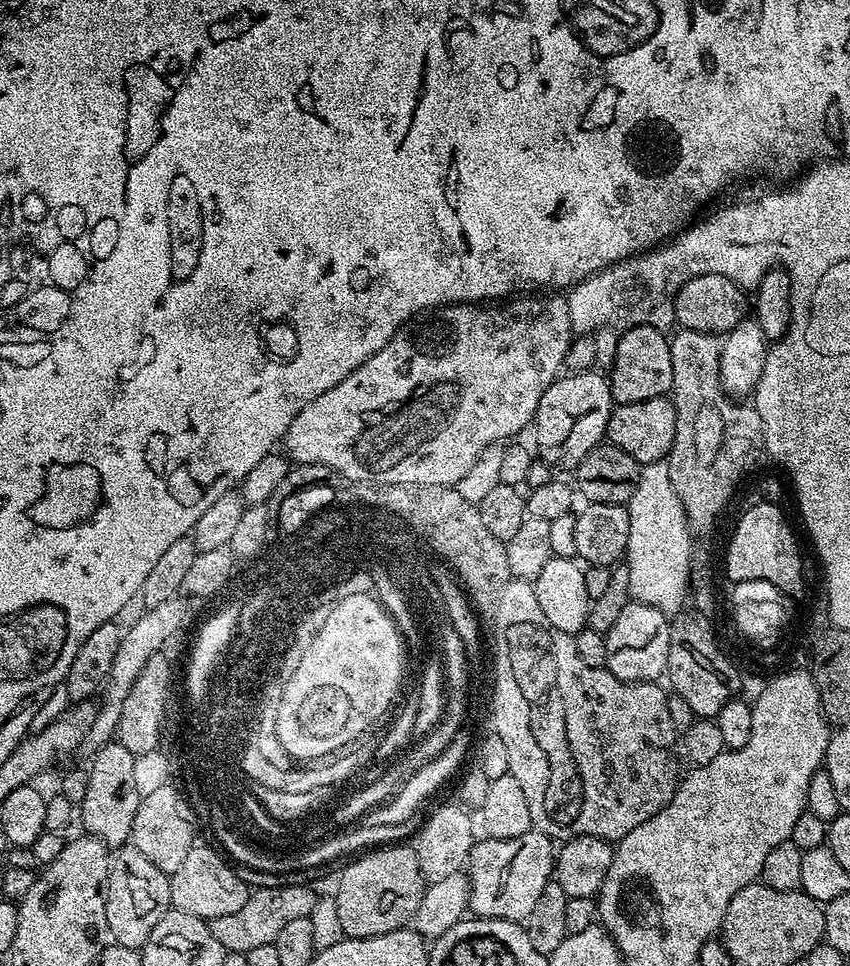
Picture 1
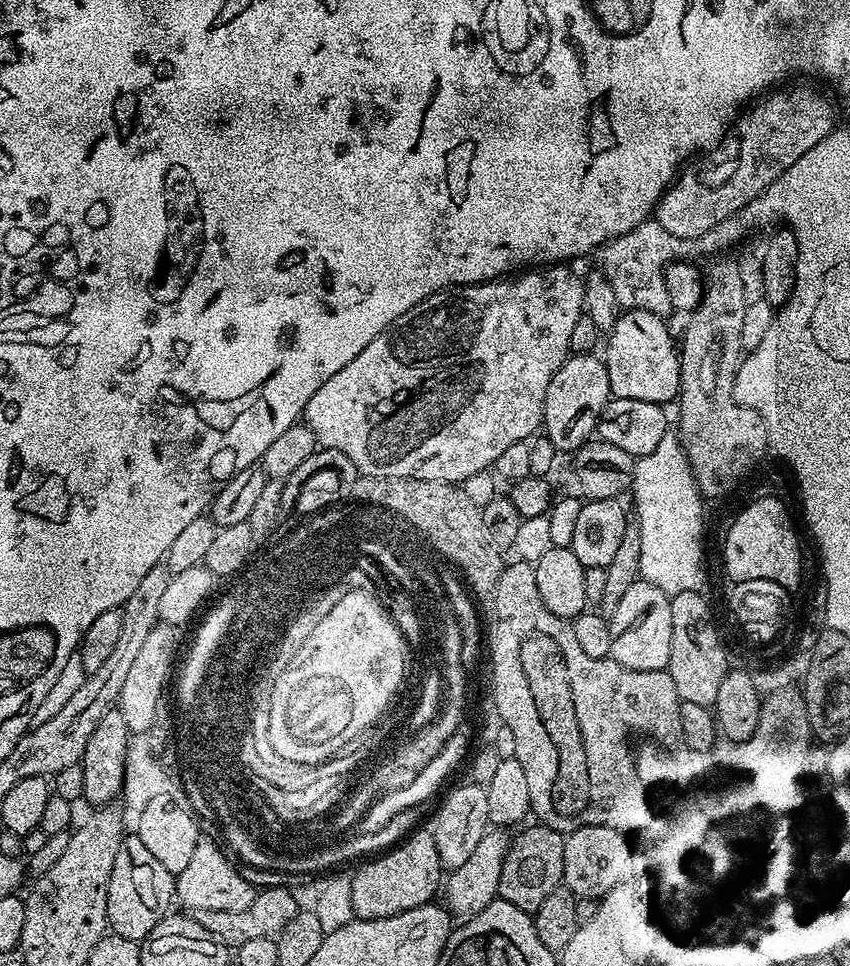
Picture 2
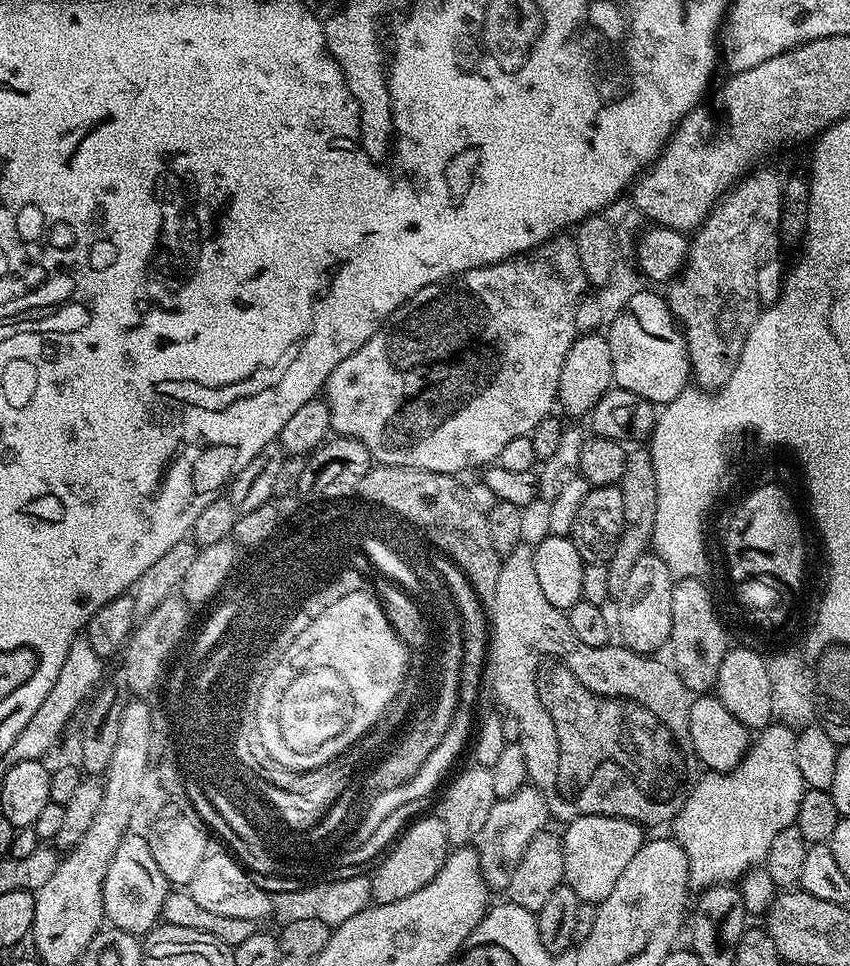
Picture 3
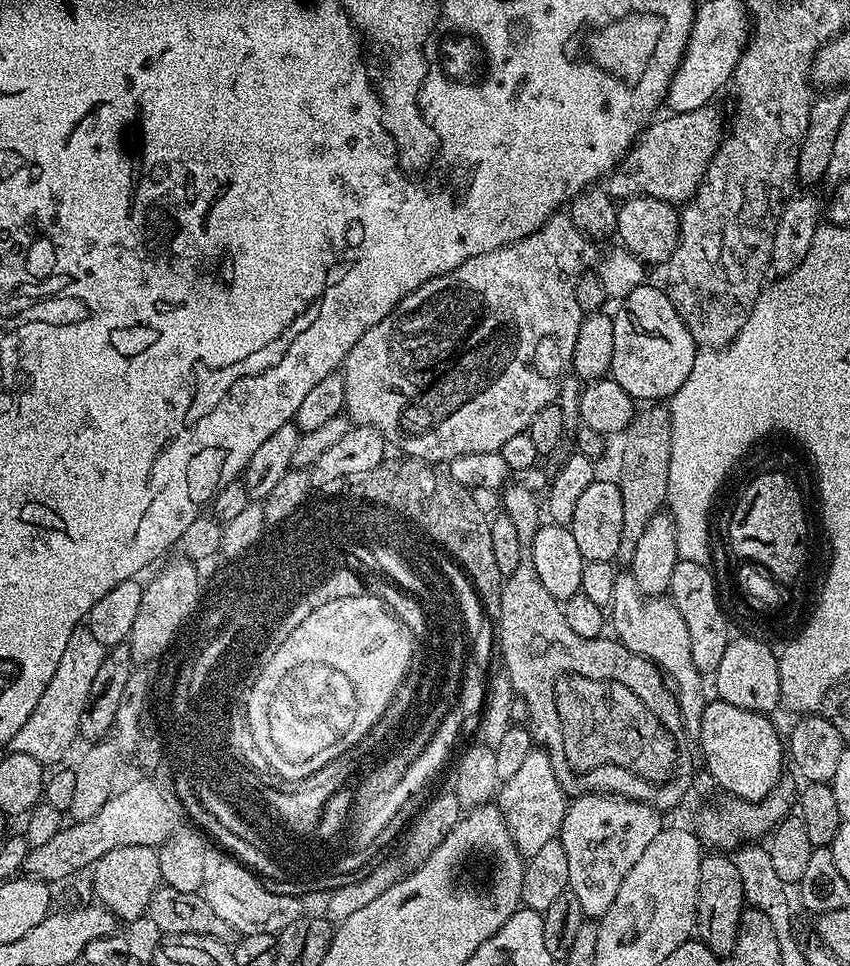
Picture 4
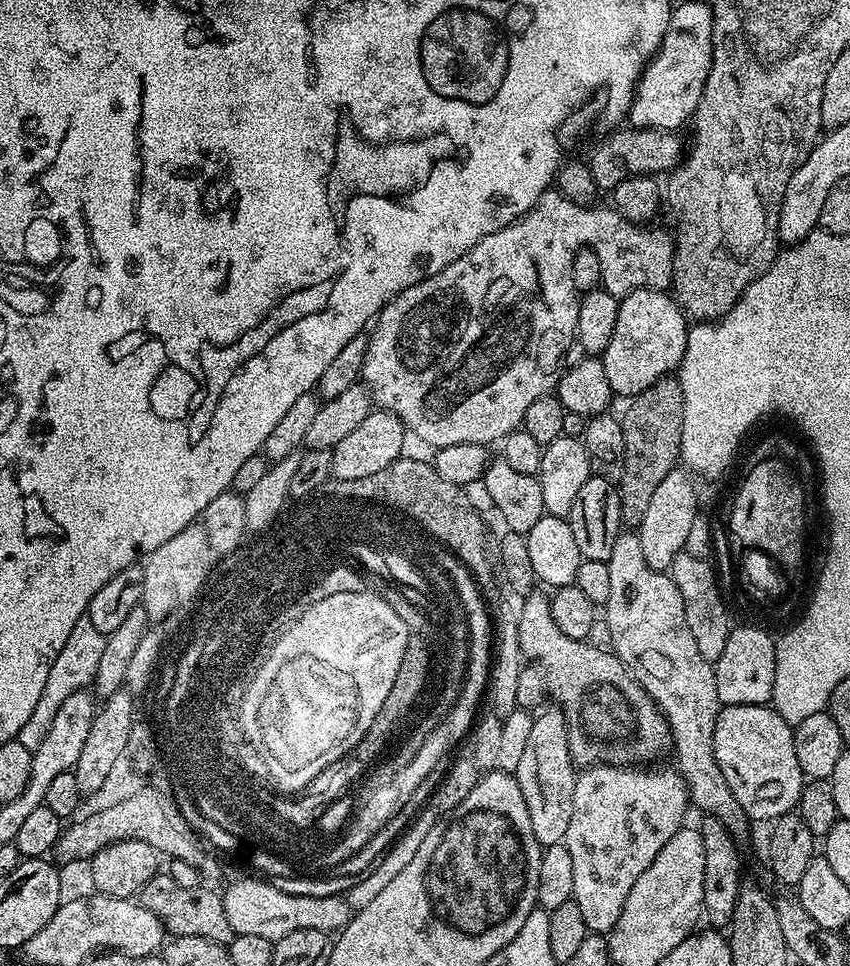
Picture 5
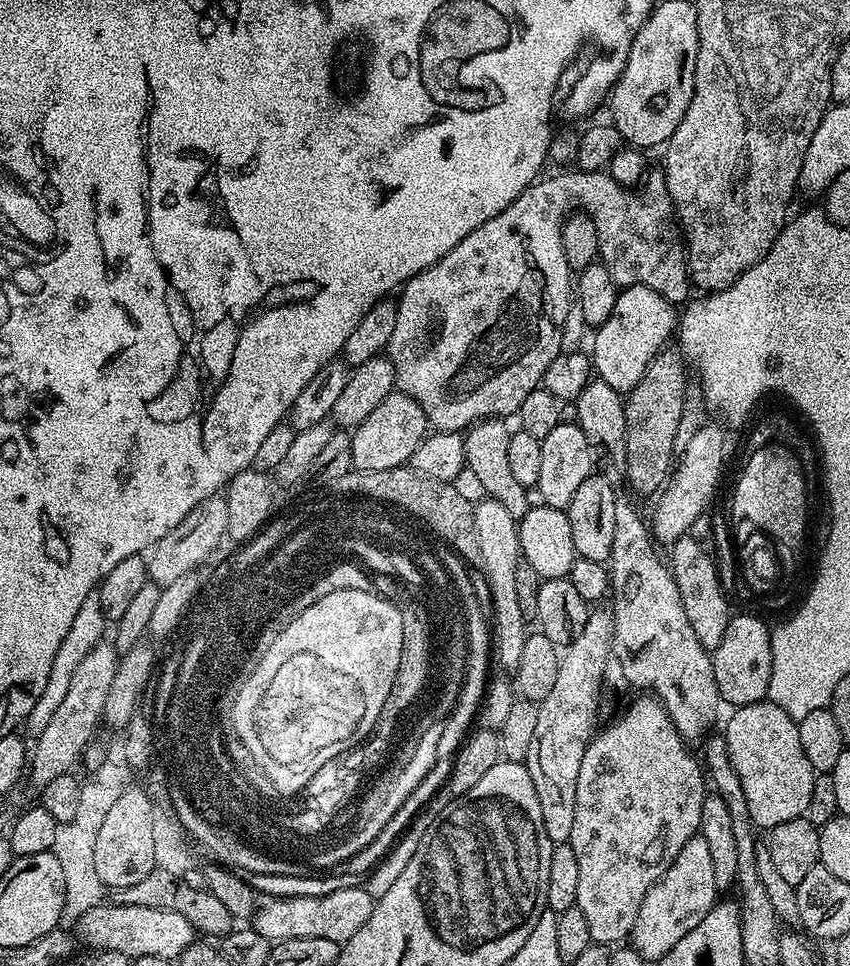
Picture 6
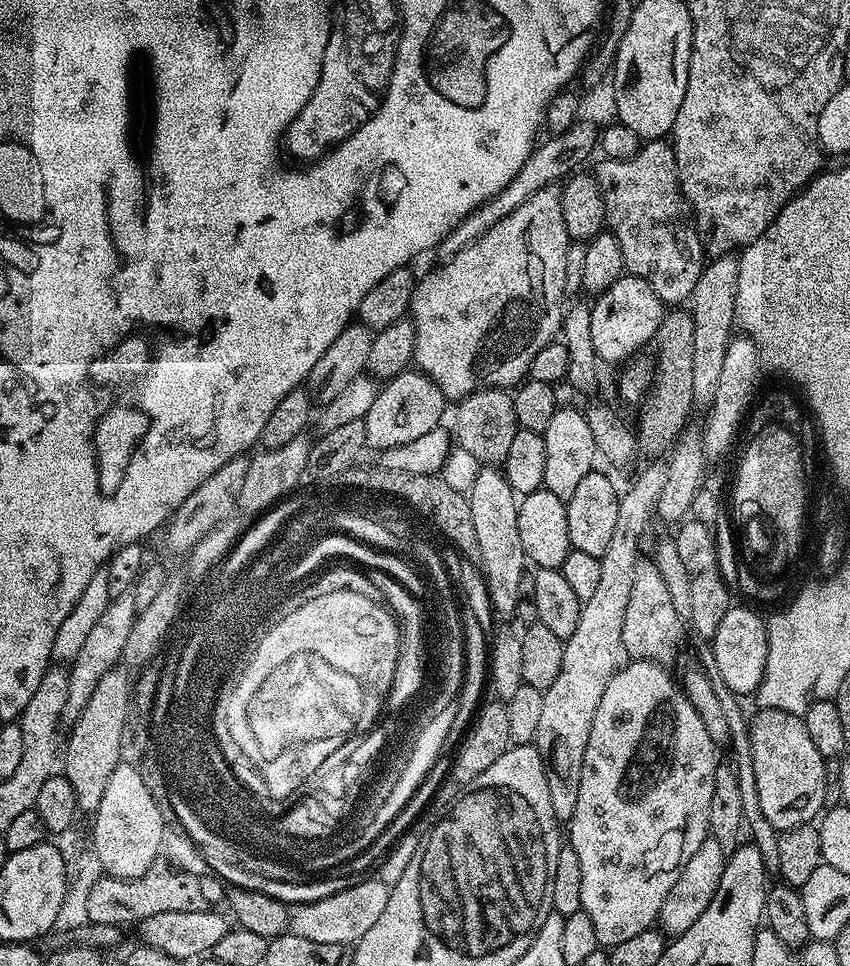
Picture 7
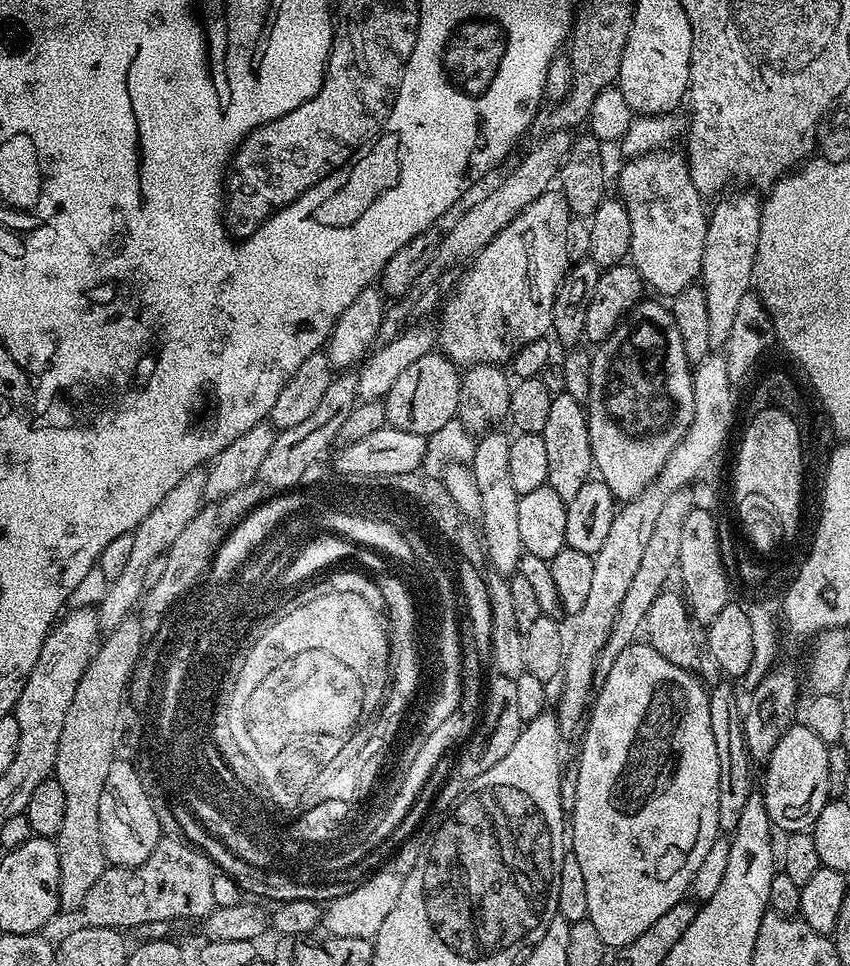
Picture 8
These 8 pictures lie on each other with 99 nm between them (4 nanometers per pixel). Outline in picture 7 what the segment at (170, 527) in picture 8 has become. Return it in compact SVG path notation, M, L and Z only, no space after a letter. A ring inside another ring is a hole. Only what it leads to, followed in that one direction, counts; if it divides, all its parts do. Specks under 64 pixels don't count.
M131 591L123 592L121 596L111 597L102 616L94 622L90 634L86 637L86 642L82 645L82 650L78 651L67 669L68 697L62 717L65 725L71 726L82 714L82 710L86 710L86 702L90 694L94 694L94 686L98 686L102 674L106 674L111 668L119 665L120 656L124 654L126 646L126 634L130 634L130 626L134 626L137 611Z

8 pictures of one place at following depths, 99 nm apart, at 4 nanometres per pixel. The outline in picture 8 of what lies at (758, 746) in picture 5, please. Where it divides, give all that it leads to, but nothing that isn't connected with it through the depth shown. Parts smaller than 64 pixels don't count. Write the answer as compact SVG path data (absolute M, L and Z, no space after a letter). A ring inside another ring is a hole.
M796 722L786 730L786 734L782 734L782 738L768 755L766 761L768 773L764 776L762 795L766 802L766 814L772 820L773 825L779 831L781 828L784 834L809 831L815 824L818 814L822 814L822 810L827 806L830 799L830 793L828 793L828 752L830 752L829 745L824 744L822 738L818 738L818 734L814 734L814 730Z

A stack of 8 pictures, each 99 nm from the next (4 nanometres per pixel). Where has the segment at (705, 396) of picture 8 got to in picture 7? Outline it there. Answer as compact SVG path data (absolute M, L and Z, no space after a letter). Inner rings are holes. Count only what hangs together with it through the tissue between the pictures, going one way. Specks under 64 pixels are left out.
M648 462L642 468L635 473L630 486L619 493L618 522L614 526L614 535L610 538L610 546L606 546L606 554L599 556L602 574L598 577L598 587L591 598L581 603L578 626L574 634L564 641L562 670L558 670L554 686L543 689L542 715L534 743L544 758L550 803L554 806L557 820L561 822L571 821L574 806L578 806L578 782L582 782L582 758L586 758L586 742L590 742L594 710L598 710L598 702L602 694L606 694L606 686L617 668L621 667L625 655L623 619L640 556L640 539L648 523L653 523L658 494L662 494L662 485L666 483L667 463Z

